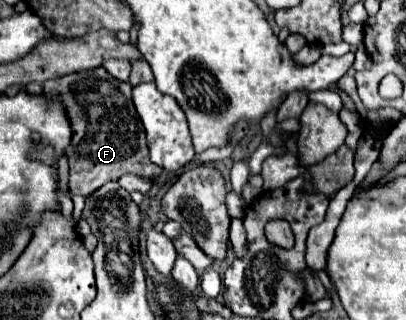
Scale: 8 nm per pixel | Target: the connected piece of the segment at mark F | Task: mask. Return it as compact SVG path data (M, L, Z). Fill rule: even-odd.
M103 67L71 73L59 79L49 79L43 83L45 95L61 95L61 101L69 113L73 127L73 141L67 149L69 159L69 189L73 195L89 195L107 181L115 181L125 173L135 173L143 177L159 177L159 169L149 159L147 137L143 125L133 107L131 85L111 77Z

